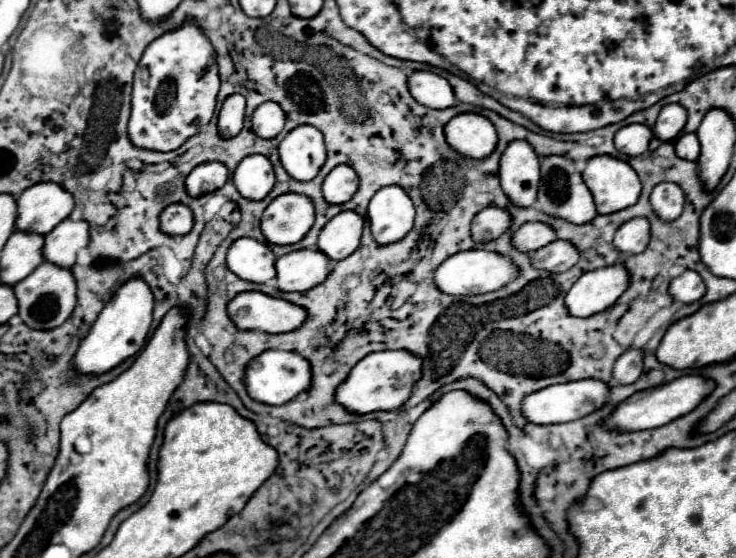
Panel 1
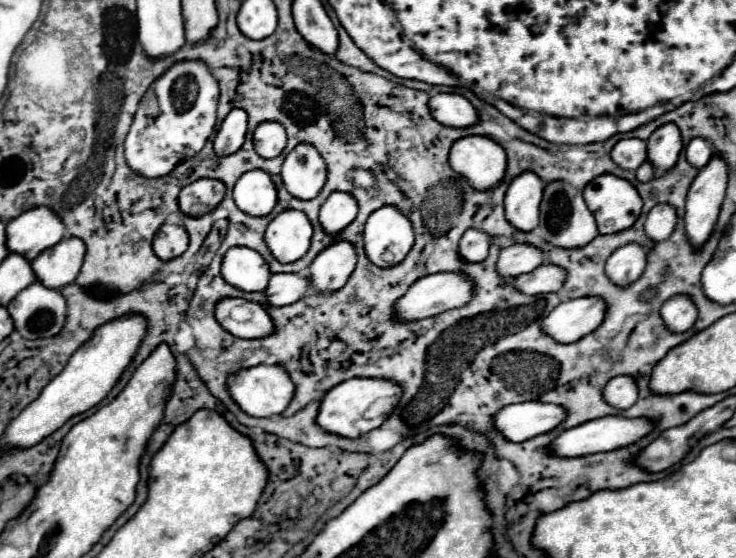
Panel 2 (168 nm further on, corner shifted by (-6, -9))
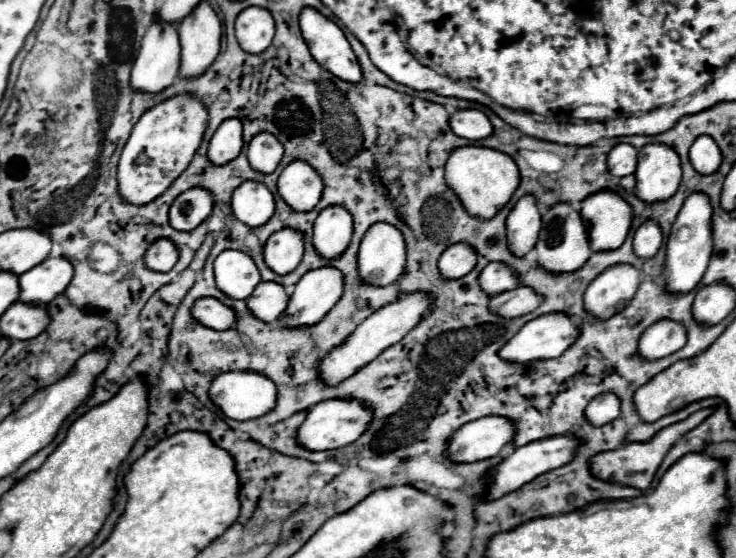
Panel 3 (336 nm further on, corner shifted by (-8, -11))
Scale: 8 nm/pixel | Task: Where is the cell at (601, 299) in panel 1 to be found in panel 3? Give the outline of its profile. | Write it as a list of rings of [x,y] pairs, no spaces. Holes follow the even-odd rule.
[[[542,315],[526,323],[500,349],[500,357],[518,363],[552,359],[562,355],[576,341],[576,335],[580,335],[580,327],[568,315]]]

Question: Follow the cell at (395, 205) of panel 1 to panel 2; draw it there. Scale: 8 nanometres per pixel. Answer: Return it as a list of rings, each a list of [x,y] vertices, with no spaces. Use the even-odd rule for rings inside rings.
[[[386,205],[376,209],[364,227],[364,251],[368,259],[382,269],[394,267],[414,245],[414,231],[410,221],[398,209]]]

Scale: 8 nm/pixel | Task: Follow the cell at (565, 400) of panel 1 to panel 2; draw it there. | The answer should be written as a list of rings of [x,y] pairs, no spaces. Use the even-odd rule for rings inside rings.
[[[540,401],[506,405],[492,419],[494,429],[512,443],[546,433],[558,423],[562,423],[562,409],[558,409],[558,405],[546,405]]]

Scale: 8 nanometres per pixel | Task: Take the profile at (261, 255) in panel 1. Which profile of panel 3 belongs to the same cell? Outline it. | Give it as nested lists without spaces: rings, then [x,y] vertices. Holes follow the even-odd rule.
[[[222,251],[214,261],[216,285],[232,299],[248,299],[262,281],[258,267],[244,251]]]

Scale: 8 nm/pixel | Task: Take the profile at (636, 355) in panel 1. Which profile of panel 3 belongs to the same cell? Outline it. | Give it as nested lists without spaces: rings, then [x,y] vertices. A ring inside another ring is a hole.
[[[606,391],[604,395],[598,395],[592,399],[586,407],[586,417],[592,425],[606,425],[620,417],[620,399],[612,395],[612,391]]]

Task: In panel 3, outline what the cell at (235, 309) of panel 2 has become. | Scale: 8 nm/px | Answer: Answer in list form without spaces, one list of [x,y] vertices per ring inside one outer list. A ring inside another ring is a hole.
[[[214,297],[198,299],[194,303],[192,315],[202,325],[206,325],[210,329],[218,329],[218,331],[226,331],[236,323],[236,311],[232,311],[232,307],[226,307],[224,303],[220,303]]]

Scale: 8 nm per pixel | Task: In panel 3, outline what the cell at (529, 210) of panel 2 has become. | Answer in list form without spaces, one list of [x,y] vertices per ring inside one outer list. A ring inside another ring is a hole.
[[[524,195],[512,207],[506,219],[506,233],[510,249],[516,255],[526,255],[538,239],[540,233],[540,205],[532,195]]]

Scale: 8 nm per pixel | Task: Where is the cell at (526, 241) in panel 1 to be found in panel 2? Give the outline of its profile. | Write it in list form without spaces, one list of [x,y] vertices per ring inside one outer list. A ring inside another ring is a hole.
[[[510,245],[500,251],[500,257],[496,261],[496,273],[504,279],[518,277],[522,273],[530,273],[536,267],[540,267],[544,261],[542,253],[538,253],[538,247],[534,245]]]

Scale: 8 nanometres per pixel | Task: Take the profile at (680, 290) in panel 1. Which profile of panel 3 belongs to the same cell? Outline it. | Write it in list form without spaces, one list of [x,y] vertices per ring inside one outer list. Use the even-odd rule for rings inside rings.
[[[660,319],[660,323],[654,323],[644,331],[638,343],[638,351],[646,359],[660,359],[666,357],[686,343],[686,331],[680,327],[680,323],[672,323],[672,319]]]

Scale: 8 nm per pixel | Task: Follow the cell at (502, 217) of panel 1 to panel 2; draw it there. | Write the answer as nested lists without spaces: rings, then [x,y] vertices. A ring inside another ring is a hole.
[[[468,229],[458,243],[458,255],[462,261],[480,263],[486,259],[488,247],[490,247],[490,237],[486,237],[486,233],[478,233],[476,229]]]

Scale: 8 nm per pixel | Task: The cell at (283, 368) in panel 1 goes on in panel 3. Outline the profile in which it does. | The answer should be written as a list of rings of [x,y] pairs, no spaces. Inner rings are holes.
[[[254,371],[222,373],[212,381],[212,387],[210,387],[210,399],[222,409],[226,417],[236,421],[248,421],[248,419],[256,419],[270,413],[276,407],[276,395],[278,391],[272,379]]]

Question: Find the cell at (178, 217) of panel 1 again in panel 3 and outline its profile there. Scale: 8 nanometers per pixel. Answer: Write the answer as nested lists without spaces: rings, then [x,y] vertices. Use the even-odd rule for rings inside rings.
[[[158,239],[146,251],[146,265],[154,271],[170,271],[178,261],[178,247],[170,239]]]

